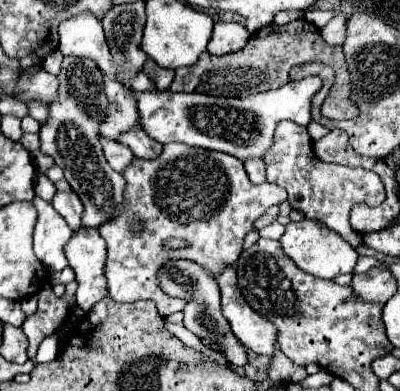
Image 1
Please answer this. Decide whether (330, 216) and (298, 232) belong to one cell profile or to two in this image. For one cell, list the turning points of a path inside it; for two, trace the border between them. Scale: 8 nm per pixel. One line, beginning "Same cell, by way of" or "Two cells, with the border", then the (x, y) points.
Two cells, with the border (305, 218), (315, 219), (320, 221), (320, 223), (324, 223), (326, 227), (329, 227), (331, 231), (336, 231), (355, 249)

